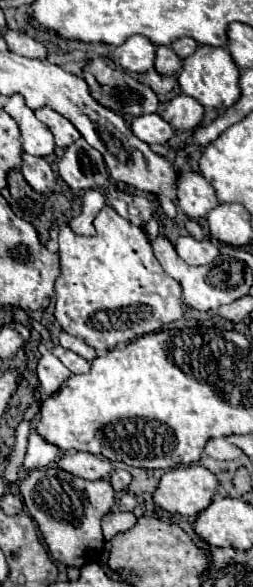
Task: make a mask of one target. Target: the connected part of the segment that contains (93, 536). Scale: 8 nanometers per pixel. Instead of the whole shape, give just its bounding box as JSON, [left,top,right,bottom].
[19,467,115,567]

